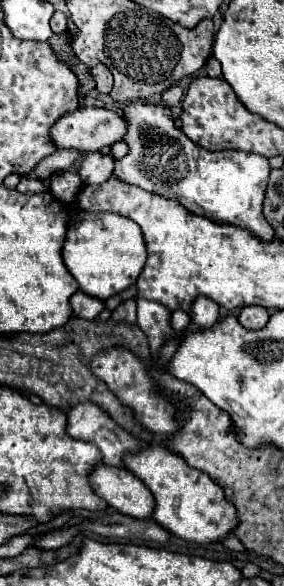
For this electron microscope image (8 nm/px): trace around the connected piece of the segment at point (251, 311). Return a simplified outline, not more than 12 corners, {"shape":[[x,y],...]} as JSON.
{"shape":[[246,306],[238,314],[244,328],[264,328],[266,308]]}

